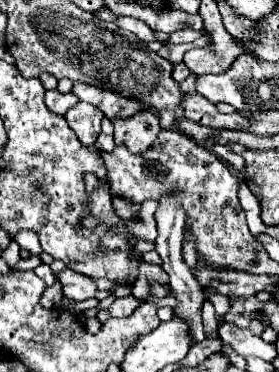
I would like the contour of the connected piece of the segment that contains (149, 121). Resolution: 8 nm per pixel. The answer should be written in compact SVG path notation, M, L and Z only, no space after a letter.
M138 112L128 120L114 122L114 138L118 146L126 146L130 154L144 154L154 146L154 140L160 132L158 116L154 112Z

